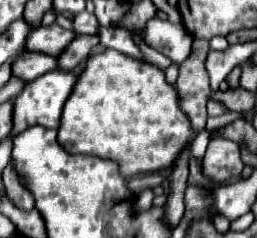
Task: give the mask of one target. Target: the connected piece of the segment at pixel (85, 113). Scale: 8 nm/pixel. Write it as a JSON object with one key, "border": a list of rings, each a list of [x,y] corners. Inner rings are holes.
{"border":[[[114,49],[88,57],[86,69],[64,105],[58,129],[58,143],[68,153],[110,159],[118,163],[122,177],[174,167],[194,137],[196,131],[180,107],[180,95],[166,81],[164,71]]]}

